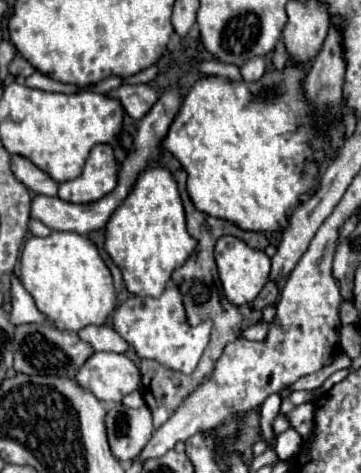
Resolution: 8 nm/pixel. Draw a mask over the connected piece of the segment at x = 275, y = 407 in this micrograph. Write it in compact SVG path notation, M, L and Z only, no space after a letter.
M271 394L263 404L261 404L261 432L263 432L263 438L267 444L273 444L275 442L275 436L273 436L273 430L271 430L271 424L275 420L275 416L279 414L279 406L281 406L281 396L279 394Z

